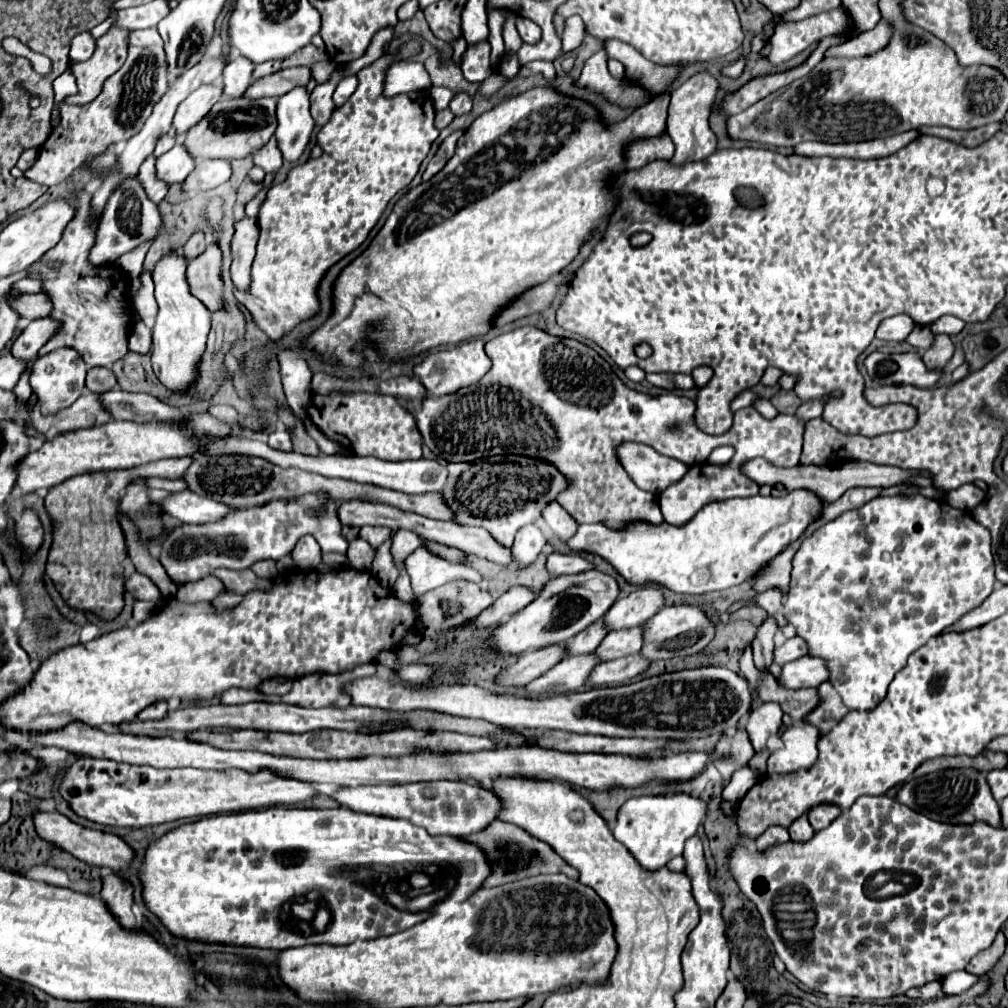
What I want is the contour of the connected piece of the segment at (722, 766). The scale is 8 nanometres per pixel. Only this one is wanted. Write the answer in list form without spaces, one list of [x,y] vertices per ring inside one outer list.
[[[738,728],[732,736],[724,736],[718,742],[714,766],[722,774],[724,786],[728,784],[730,776],[734,774],[734,770],[744,768],[752,756],[754,756],[752,744],[748,744],[748,734],[742,728]]]

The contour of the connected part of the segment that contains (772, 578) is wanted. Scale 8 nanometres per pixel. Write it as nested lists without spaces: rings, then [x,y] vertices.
[[[798,538],[794,544],[790,544],[778,558],[772,558],[768,562],[766,568],[762,568],[756,576],[756,582],[752,584],[752,588],[760,594],[768,588],[780,588],[782,594],[788,592],[788,584],[790,584],[790,572],[792,572],[792,556],[798,550],[802,538]]]

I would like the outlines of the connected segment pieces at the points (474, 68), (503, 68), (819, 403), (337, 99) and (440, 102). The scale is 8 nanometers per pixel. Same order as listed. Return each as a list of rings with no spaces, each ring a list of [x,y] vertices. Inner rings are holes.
[[[476,44],[476,48],[468,48],[462,56],[462,72],[468,82],[484,82],[490,74],[490,44]]]
[[[508,54],[506,62],[500,62],[500,74],[504,74],[506,78],[514,78],[520,70],[520,62],[516,54]]]
[[[808,400],[804,402],[800,408],[798,408],[798,418],[802,420],[812,420],[812,418],[818,418],[822,414],[822,408],[824,408],[824,400]]]
[[[348,74],[348,76],[344,76],[344,78],[338,82],[336,90],[334,90],[334,104],[336,104],[336,106],[342,106],[342,104],[354,94],[356,86],[358,86],[358,78],[356,78],[356,74]]]
[[[431,87],[429,89],[430,99],[433,101],[433,106],[436,111],[448,108],[451,99],[454,96],[453,92],[447,92],[445,88]]]

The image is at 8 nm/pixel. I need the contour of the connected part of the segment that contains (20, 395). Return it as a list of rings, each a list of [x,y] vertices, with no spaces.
[[[24,372],[24,378],[20,378],[20,382],[18,382],[18,386],[14,388],[14,392],[16,392],[16,398],[18,398],[20,404],[24,404],[24,402],[30,400],[32,390],[28,388],[28,372]]]

